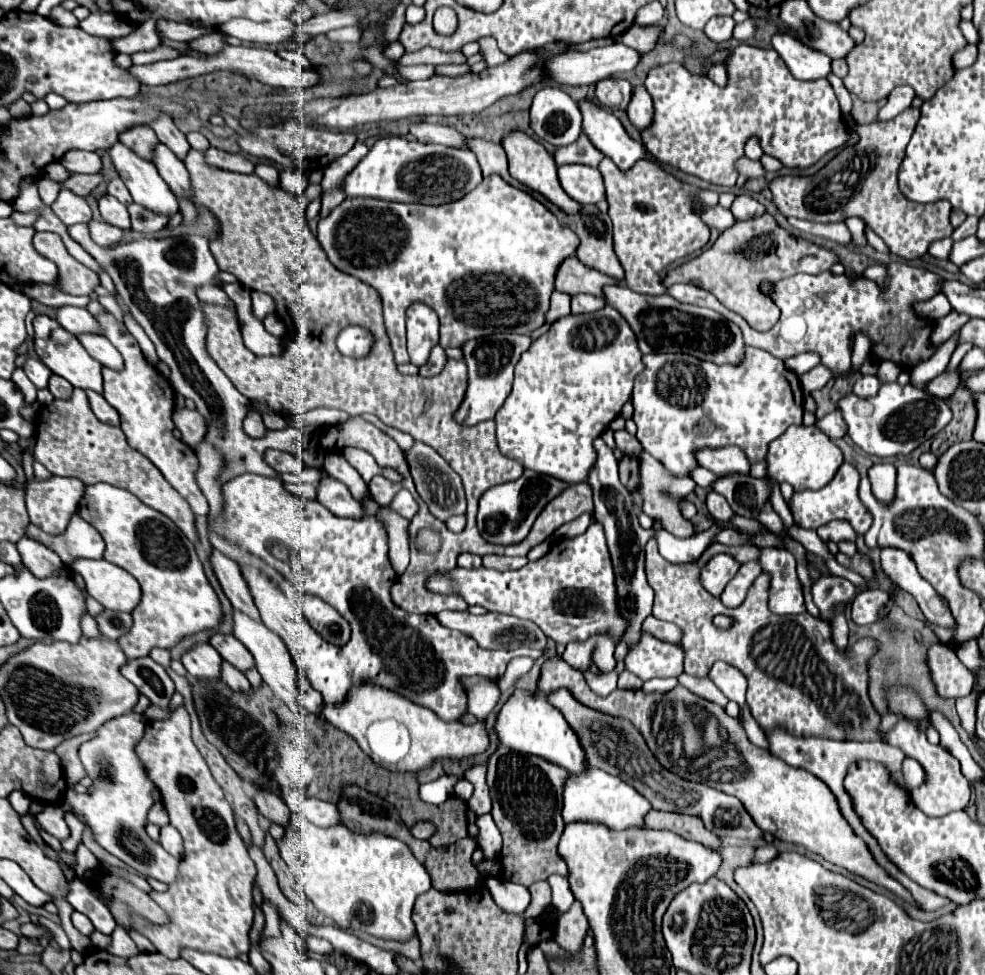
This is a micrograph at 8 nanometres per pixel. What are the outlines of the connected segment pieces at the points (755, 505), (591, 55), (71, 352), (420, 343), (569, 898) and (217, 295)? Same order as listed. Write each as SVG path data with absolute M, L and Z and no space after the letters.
M727 474L717 478L711 488L725 496L731 508L745 518L753 518L769 498L769 482L759 482L749 474Z
M613 42L589 52L557 56L553 62L549 62L549 70L553 70L553 82L581 86L631 72L639 64L639 58L641 54L637 50L621 42Z
M37 316L33 320L33 330L35 330L35 352L41 358L41 362L57 376L69 380L75 388L83 388L83 390L95 390L95 392L103 392L103 378L101 378L101 364L91 358L87 354L87 350L79 344L79 340L69 334L65 328L57 326L57 322L49 316Z
M413 304L407 310L407 350L415 366L423 366L431 348L439 344L439 318L425 304Z
M549 876L547 882L551 884L553 888L553 904L559 908L559 910L569 910L571 904L573 904L573 894L569 890L569 884L567 884L567 878L563 876Z
M199 286L197 288L197 298L203 302L211 302L211 304L225 304L225 306L233 306L233 302L229 300L229 296L219 290L217 286Z

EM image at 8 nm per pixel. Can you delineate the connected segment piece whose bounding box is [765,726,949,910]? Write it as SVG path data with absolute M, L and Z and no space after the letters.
M779 726L773 728L773 730L767 730L767 732L765 732L765 738L767 738L767 742L769 742L769 752L771 752L771 754L775 754L777 758L785 760L789 766L803 768L803 770L815 774L817 778L821 778L821 780L829 786L829 790L831 790L831 792L835 794L835 798L837 798L837 804L839 804L839 810L841 810L843 818L849 822L849 826L853 828L853 832L867 844L873 860L875 860L881 868L885 868L891 878L895 878L897 882L901 882L901 884L911 892L913 900L915 900L923 910L937 910L937 908L949 904L947 898L941 898L941 896L937 896L937 894L933 894L933 892L929 892L929 890L921 890L921 886L917 886L911 878L905 878L905 876L901 874L901 870L897 870L897 866L893 866L893 864L885 858L885 854L881 854L881 848L877 846L877 842L873 842L871 834L867 834L867 830L861 826L857 814L853 814L853 808L851 808L851 802L849 802L849 794L845 794L845 788L843 788L843 778L845 778L845 770L847 770L849 762L855 762L855 760L861 760L861 758L869 758L869 760L881 760L881 762L891 770L893 780L895 780L901 788L909 790L907 784L905 784L905 780L903 780L903 776L901 776L901 762L903 762L903 758L905 758L905 754L901 754L901 750L897 750L897 748L893 748L893 746L879 746L877 742L835 742L835 740L823 740L823 738L813 738L813 736L807 736L807 738L801 736L801 738L799 738L799 736L793 736L793 734L789 734L785 728L779 728Z

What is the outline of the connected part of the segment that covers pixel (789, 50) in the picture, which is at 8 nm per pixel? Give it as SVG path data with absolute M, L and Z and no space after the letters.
M775 34L773 48L783 58L783 62L797 80L819 80L831 74L829 56L817 54L817 50L809 50L807 46L801 46L801 42L797 42L791 36Z

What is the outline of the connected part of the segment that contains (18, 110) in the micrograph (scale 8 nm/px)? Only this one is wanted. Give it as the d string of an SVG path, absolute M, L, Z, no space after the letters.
M19 98L10 106L9 112L12 118L25 118L31 115L31 107L23 98Z

